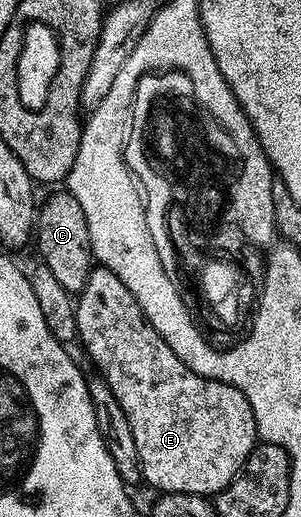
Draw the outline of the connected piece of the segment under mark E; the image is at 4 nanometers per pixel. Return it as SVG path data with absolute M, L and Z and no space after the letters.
M95 266L94 270L90 272L84 289L77 292L76 325L80 343L86 346L91 361L98 366L95 367L97 374L108 381L108 389L112 389L112 393L116 393L116 401L120 401L120 409L124 409L124 417L128 417L128 425L132 425L132 438L136 440L136 453L142 466L143 480L159 493L171 491L172 493L192 493L193 495L213 497L219 491L224 490L237 477L239 469L246 464L246 458L250 456L252 449L259 442L256 417L252 417L252 405L248 405L248 397L244 397L244 393L233 387L231 383L205 379L192 373L192 369L188 369L184 365L184 361L180 361L180 357L176 357L176 353L172 353L172 349L168 349L168 341L164 341L164 337L160 337L160 333L156 333L156 329L152 329L152 325L144 317L136 297L132 297L132 293L128 293L128 285L124 285L124 281L120 281L120 277L116 277L116 273L112 273L107 267Z

